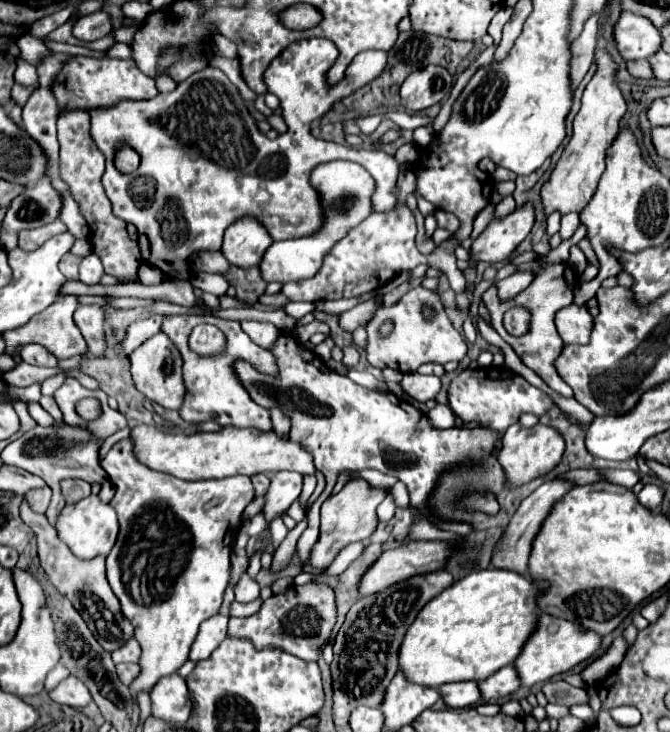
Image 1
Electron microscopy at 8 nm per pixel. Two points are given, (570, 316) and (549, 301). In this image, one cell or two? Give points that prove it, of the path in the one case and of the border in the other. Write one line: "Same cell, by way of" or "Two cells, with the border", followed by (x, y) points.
Two cells, with the border (564, 344), (554, 320), (556, 314), (561, 309), (574, 303)

